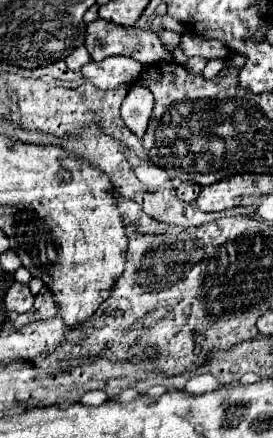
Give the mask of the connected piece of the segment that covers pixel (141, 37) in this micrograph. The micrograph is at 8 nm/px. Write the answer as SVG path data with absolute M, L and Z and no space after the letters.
M98 18L86 28L86 48L92 60L100 62L108 56L128 56L142 64L158 64L174 60L172 52L168 52L158 36L150 30L142 28L126 28L116 26Z

